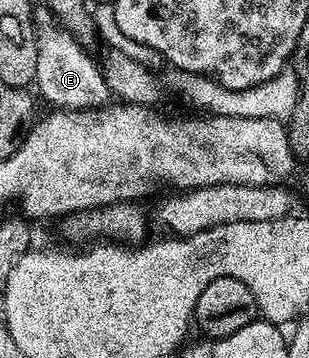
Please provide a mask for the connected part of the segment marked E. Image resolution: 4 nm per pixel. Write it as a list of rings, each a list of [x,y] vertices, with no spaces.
[[[40,24],[37,29],[37,75],[33,85],[39,88],[38,96],[52,101],[55,104],[52,106],[59,111],[95,111],[106,106],[113,96],[103,78],[102,68],[97,61],[95,65],[94,59],[87,54],[90,52],[71,33],[58,24],[50,24]]]

